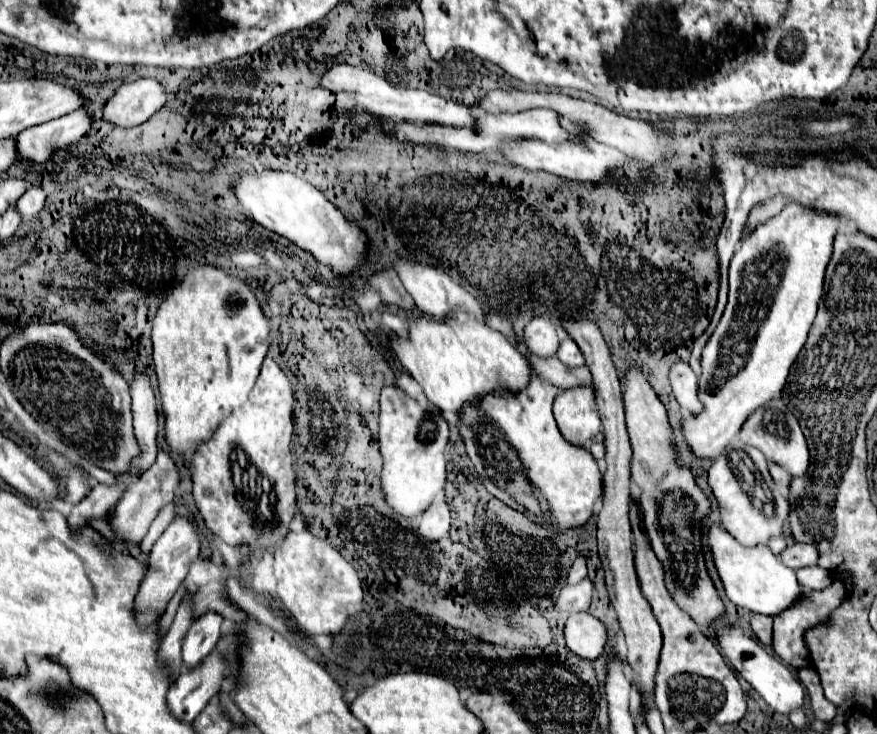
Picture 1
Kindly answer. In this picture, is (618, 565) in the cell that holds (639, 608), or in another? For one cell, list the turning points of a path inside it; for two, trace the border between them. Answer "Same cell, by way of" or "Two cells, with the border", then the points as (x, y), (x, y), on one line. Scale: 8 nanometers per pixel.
Same cell, by way of (632, 607)

